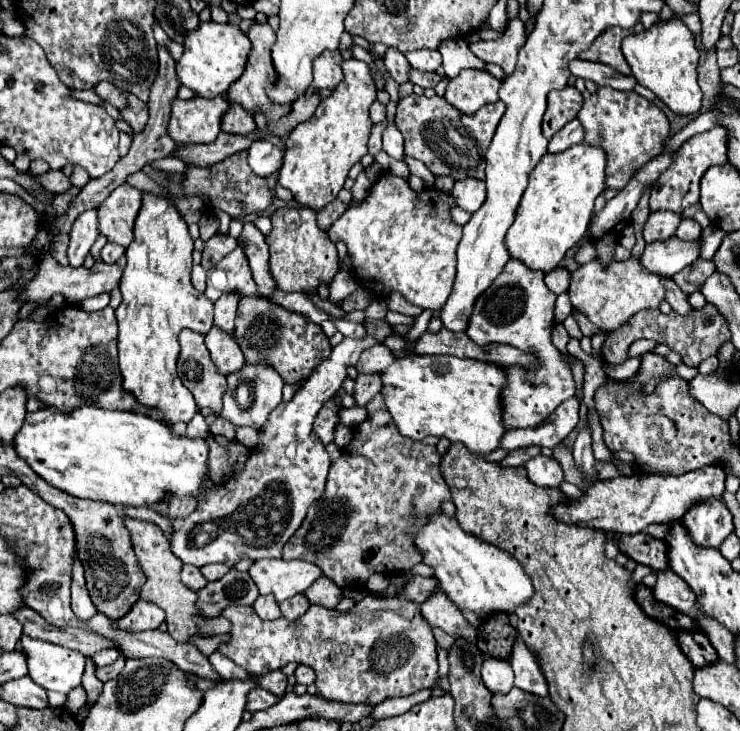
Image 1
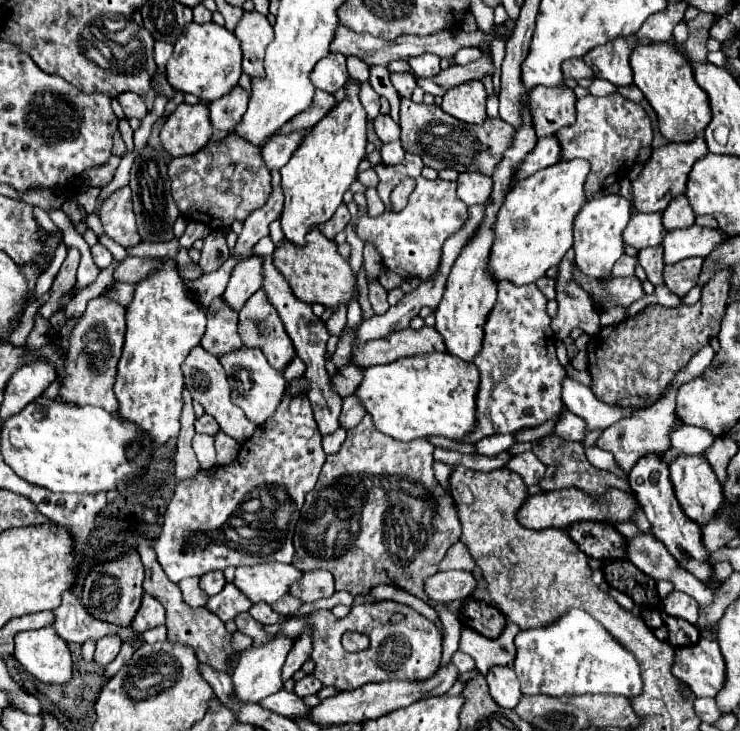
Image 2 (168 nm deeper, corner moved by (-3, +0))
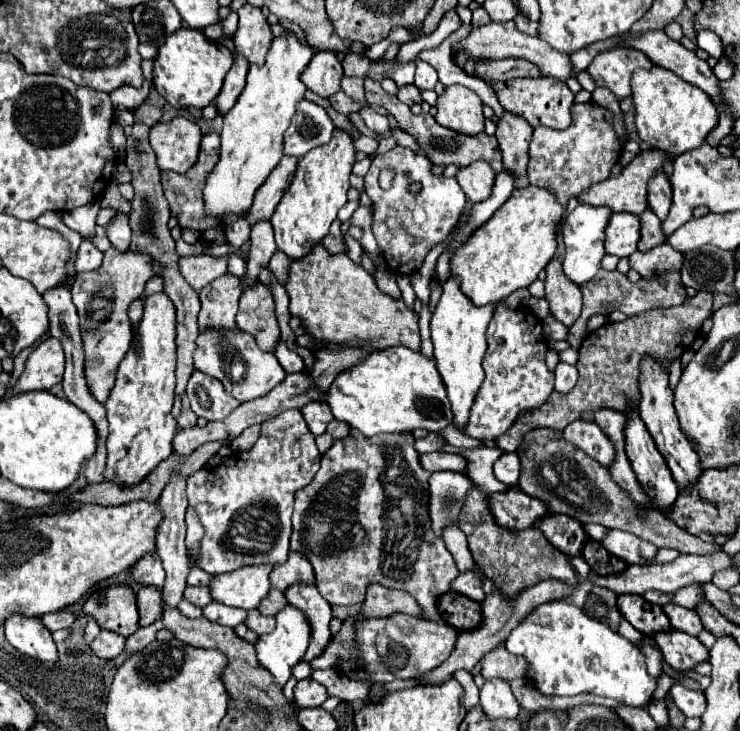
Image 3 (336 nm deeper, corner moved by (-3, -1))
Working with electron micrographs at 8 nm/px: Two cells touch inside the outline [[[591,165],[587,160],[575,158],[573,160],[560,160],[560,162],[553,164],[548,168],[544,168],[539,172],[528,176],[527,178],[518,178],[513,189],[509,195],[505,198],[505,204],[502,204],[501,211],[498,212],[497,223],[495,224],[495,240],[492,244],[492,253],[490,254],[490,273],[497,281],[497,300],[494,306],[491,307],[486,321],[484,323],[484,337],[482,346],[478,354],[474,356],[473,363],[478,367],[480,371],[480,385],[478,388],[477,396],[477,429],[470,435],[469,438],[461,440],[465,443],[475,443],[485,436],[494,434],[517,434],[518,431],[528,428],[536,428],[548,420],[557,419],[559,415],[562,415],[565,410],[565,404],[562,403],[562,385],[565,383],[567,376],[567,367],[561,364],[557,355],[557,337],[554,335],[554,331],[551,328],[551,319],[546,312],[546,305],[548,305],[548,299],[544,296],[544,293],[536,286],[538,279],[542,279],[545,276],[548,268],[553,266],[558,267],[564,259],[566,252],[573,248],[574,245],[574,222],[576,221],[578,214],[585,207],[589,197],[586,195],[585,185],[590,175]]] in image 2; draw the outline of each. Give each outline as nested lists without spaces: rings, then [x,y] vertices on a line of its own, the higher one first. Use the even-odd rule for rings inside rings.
[[[584,159],[560,160],[532,176],[516,180],[495,224],[489,269],[497,282],[508,280],[517,286],[536,283],[548,268],[560,265],[566,252],[573,248],[574,222],[589,199],[585,185],[590,169]]]
[[[508,280],[497,282],[497,300],[486,317],[482,346],[473,359],[473,363],[478,367],[478,371],[480,371],[480,385],[477,396],[477,429],[469,438],[461,440],[462,443],[475,443],[485,438],[485,436],[494,434],[517,434],[522,429],[536,428],[548,422],[548,420],[557,419],[559,415],[562,415],[563,410],[565,410],[565,404],[562,403],[562,385],[565,383],[568,373],[567,367],[561,364],[561,360],[559,360],[557,355],[558,339],[551,328],[551,319],[548,312],[546,312],[546,305],[548,305],[548,299],[546,299],[540,288],[536,286],[536,283],[517,286]]]

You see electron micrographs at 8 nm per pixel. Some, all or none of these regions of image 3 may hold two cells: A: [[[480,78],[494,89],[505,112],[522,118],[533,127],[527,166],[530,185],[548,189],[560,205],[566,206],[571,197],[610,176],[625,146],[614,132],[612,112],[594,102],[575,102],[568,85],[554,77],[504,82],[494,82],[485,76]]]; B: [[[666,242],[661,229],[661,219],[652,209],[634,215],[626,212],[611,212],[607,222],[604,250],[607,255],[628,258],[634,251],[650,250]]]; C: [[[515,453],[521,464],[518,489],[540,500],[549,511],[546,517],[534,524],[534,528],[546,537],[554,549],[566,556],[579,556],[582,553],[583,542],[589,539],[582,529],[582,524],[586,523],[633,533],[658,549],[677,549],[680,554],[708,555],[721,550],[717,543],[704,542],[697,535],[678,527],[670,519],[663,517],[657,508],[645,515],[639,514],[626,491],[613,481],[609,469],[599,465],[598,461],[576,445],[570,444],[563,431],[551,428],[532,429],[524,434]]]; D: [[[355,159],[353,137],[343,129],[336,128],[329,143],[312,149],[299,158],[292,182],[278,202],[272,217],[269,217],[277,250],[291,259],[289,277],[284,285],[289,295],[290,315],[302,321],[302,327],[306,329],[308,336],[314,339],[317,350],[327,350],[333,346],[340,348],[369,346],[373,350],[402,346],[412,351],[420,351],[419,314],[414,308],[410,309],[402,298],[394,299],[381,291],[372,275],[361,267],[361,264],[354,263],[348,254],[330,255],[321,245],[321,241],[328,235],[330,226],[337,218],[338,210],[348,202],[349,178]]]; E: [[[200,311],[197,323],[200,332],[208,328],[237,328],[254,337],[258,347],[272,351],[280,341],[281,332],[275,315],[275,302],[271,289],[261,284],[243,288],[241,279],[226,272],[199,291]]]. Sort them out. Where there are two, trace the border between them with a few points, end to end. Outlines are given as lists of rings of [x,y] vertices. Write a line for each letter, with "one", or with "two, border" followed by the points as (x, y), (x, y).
A: two, border (574, 101), (570, 107), (570, 122), (565, 128), (556, 129), (543, 125), (533, 128)
B: two, border (638, 214), (638, 232), (637, 249)
C: two, border (549, 513), (562, 513), (571, 516), (581, 524)
D: two, border (320, 243), (318, 242), (306, 256), (291, 261)
E: two, border (244, 289), (238, 299), (238, 307), (234, 317), (237, 327)

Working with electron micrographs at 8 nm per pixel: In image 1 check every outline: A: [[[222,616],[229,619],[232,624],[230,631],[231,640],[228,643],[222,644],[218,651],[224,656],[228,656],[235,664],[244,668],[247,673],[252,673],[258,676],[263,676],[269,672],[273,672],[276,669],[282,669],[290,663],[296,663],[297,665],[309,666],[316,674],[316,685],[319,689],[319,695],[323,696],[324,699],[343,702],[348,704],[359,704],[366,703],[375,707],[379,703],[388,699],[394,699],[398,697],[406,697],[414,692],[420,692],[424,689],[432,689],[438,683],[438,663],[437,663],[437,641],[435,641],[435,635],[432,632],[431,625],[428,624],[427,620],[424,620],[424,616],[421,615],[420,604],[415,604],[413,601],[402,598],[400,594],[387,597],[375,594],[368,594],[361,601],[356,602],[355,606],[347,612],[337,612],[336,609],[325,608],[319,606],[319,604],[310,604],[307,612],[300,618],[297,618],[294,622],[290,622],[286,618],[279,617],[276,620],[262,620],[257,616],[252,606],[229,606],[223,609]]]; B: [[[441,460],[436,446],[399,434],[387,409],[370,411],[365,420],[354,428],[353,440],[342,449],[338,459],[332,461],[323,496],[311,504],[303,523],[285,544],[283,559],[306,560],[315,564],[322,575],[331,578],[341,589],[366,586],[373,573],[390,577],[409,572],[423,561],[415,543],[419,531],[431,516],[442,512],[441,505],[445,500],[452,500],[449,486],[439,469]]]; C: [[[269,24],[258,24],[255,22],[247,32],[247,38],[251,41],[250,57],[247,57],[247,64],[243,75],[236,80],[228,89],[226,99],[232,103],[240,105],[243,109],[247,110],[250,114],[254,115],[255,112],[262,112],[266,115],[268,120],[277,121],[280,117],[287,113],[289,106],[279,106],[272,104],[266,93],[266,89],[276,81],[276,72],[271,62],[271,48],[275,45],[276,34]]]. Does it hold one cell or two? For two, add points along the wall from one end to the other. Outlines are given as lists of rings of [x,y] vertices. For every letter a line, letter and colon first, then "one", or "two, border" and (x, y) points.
A: one
B: one
C: one

